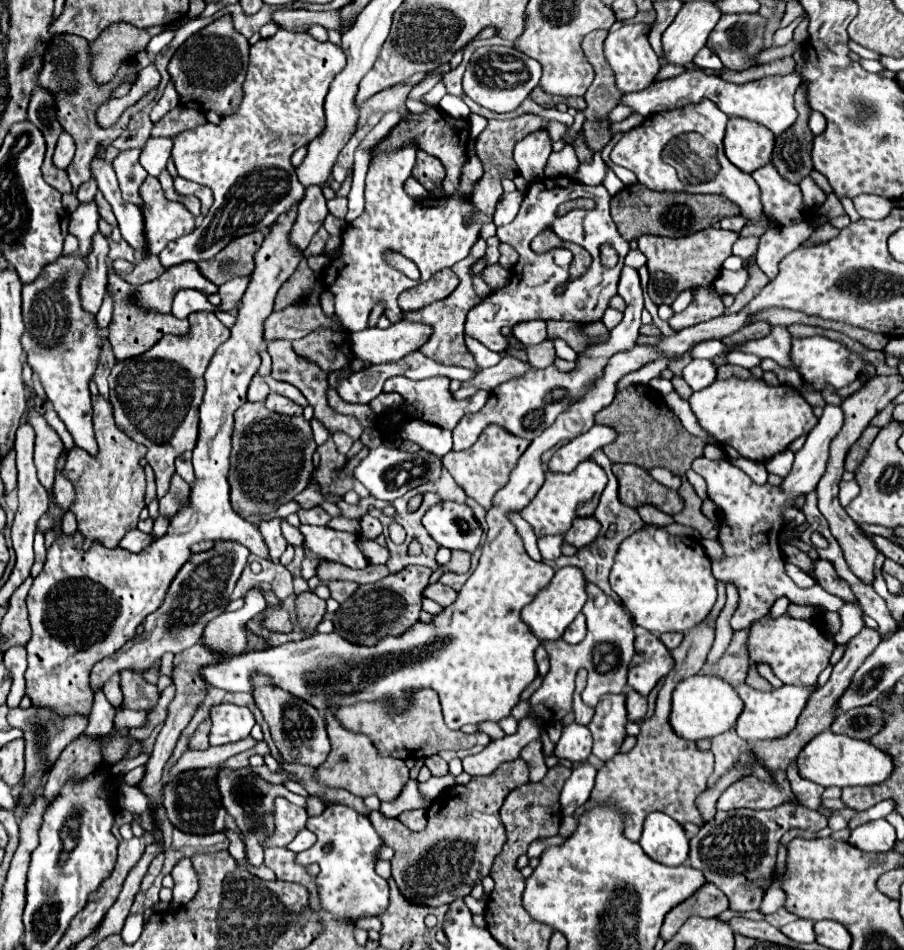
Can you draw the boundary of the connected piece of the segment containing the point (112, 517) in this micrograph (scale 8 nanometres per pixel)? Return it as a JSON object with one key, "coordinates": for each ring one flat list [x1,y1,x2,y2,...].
{"coordinates":[[100,394,92,396,94,404,94,432,100,446,98,456,86,456,82,450,70,450,64,474,70,478,76,490,76,502,72,514,78,522,78,532,86,542,100,542,106,548,116,548,120,538,138,524,138,514,144,508,146,476,140,460,146,456,144,444,136,444,116,424,112,416,112,404]]}

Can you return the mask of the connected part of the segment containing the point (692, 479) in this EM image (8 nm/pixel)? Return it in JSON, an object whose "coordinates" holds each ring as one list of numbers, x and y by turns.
{"coordinates":[[689,469,685,475,686,475,688,482,690,482,690,484,694,488,695,492,697,493,697,495,702,500,706,499,707,498,707,486,706,486,705,480,702,478,702,476,697,474,692,469]]}

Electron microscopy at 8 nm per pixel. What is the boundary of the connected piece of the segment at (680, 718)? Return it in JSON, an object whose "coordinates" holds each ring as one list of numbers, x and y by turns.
{"coordinates":[[696,674,692,678,682,680,672,696,672,712,670,712,670,726,672,730,684,738,698,742,702,738,714,738,730,728,734,728,738,716,742,712,742,700,736,690,718,676]]}

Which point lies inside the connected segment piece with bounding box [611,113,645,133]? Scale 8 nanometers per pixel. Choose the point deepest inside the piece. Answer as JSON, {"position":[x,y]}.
{"position":[634,120]}

